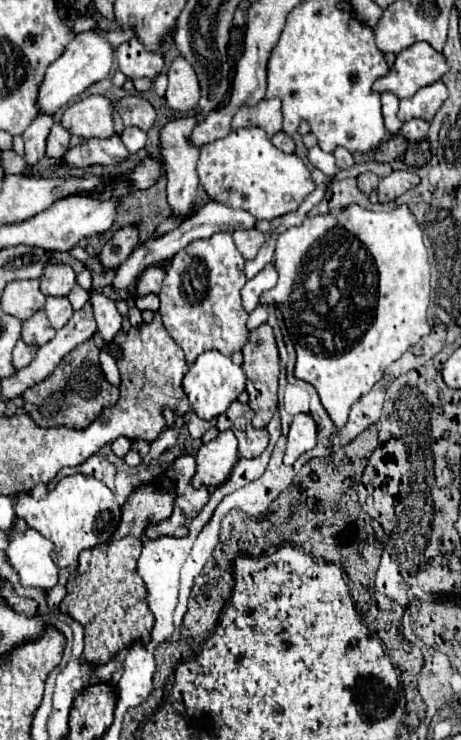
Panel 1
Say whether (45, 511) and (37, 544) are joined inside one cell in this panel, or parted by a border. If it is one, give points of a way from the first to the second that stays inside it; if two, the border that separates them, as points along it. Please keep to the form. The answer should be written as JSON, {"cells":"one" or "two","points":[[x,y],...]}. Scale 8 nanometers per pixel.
{"cells":"two","points":[[29,527],[34,527],[34,530],[37,530],[42,536],[45,536],[54,543],[54,551],[51,553],[51,557],[54,564],[60,570]]}

